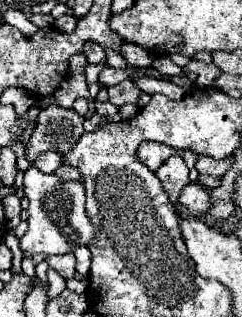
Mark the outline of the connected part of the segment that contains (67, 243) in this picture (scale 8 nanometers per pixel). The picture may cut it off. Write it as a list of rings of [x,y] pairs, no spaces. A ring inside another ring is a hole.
[[[30,167],[24,175],[24,193],[30,199],[28,231],[20,239],[20,249],[24,253],[44,253],[50,257],[72,251],[78,245],[88,245],[94,239],[94,227],[84,209],[86,191],[82,181],[64,181],[54,173],[42,173]]]

